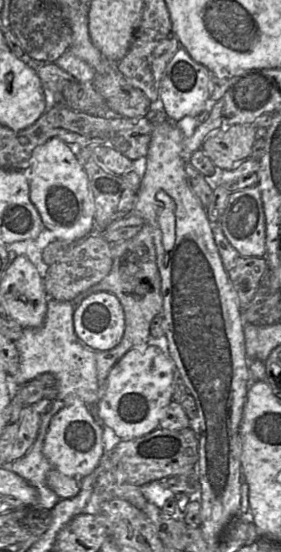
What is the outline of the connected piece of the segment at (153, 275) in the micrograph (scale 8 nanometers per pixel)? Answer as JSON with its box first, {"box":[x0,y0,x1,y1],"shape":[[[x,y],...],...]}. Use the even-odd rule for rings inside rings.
{"box":[71,223,162,394],"shape":[[[145,223],[141,230],[128,240],[110,243],[110,249],[112,255],[110,272],[99,283],[80,293],[71,301],[75,309],[90,294],[105,291],[114,294],[123,307],[125,327],[118,345],[110,350],[99,351],[80,341],[84,349],[93,352],[95,355],[101,394],[111,368],[128,350],[149,342],[151,321],[156,315],[162,314],[161,279],[156,264],[156,250],[150,225]]]}

